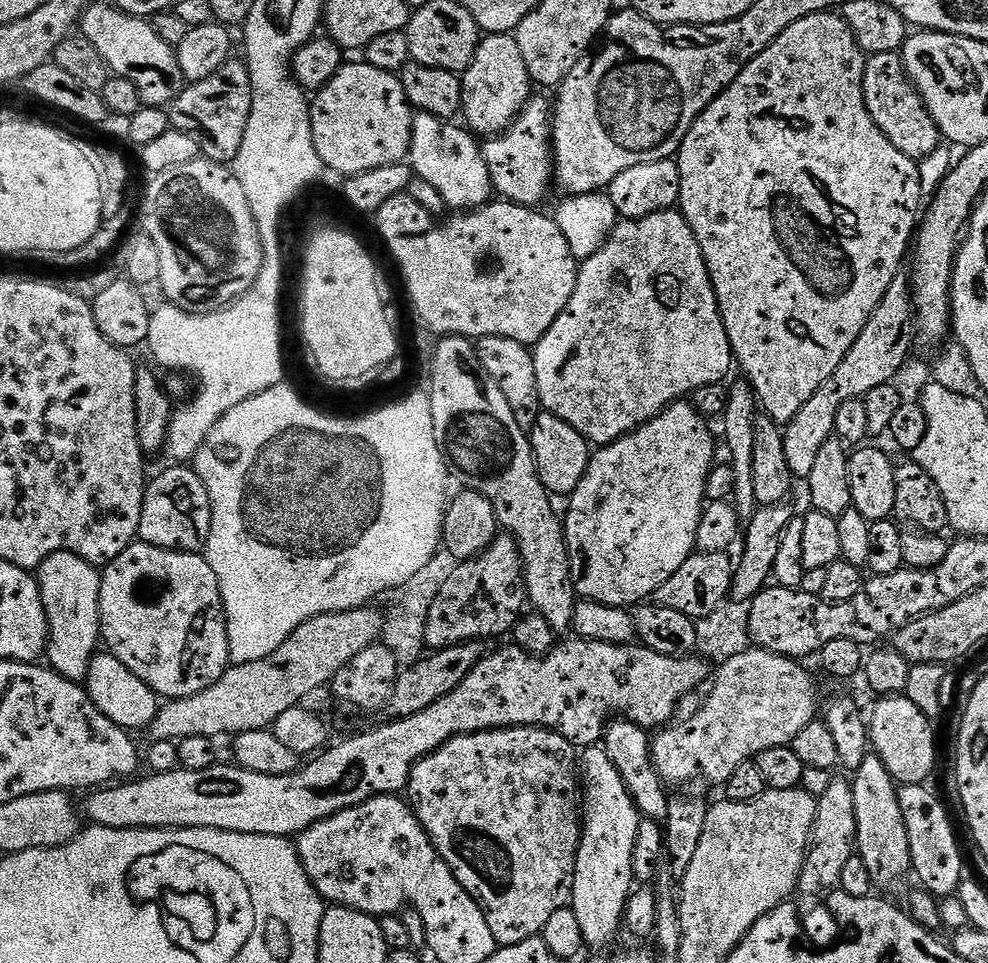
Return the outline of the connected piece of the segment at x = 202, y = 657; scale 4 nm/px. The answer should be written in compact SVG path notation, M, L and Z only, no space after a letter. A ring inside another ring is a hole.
M134 542L118 558L114 558L103 569L100 578L100 631L102 640L107 651L118 658L129 668L134 675L142 678L146 686L155 690L157 696L168 700L181 700L187 696L198 694L206 690L214 682L218 682L224 677L225 672L230 667L230 657L228 655L228 631L222 617L222 605L220 602L220 583L217 582L214 570L209 566L207 559L203 555L194 552L177 552L170 548L155 548L152 544Z

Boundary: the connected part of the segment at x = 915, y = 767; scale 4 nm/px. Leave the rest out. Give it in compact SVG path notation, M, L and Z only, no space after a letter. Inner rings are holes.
M888 694L881 700L884 701L871 709L871 713L877 719L871 734L871 751L884 763L885 770L889 772L887 775L893 781L899 782L901 785L928 782L932 771L936 768L936 732L932 729L933 721L904 694Z

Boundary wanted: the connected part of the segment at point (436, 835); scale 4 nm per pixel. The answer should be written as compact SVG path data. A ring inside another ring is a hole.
M493 728L490 732L471 732L469 736L455 736L446 741L437 752L419 760L408 777L407 795L416 796L415 807L418 809L420 822L424 831L432 837L436 853L448 863L448 872L455 876L457 882L487 913L489 926L501 945L512 945L539 937L550 916L569 903L572 876L576 872L576 849L580 846L582 831L582 799L576 760L574 756L572 758L567 754L568 751L568 740L562 738L562 734L549 732L546 728Z

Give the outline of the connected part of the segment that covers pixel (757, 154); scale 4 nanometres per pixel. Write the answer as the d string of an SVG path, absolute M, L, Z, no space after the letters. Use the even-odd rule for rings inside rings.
M832 10L810 14L791 24L763 54L744 65L736 79L712 99L692 127L687 129L685 136L688 137L678 156L681 174L678 208L694 230L708 273L712 276L716 301L720 304L720 316L728 331L735 363L744 367L749 380L747 383L754 390L759 407L777 422L792 421L824 380L830 380L839 366L836 352L841 352L840 348L848 348L848 340L856 336L856 328L865 324L864 316L868 316L868 308L877 304L876 300L882 305L885 303L880 292L885 292L884 284L888 284L892 268L902 268L904 255L907 252L909 255L910 245L918 232L921 165L898 150L867 112L864 101L865 67L866 53L840 14Z

